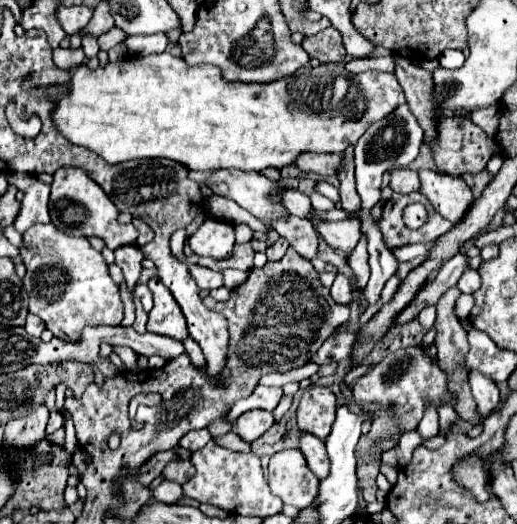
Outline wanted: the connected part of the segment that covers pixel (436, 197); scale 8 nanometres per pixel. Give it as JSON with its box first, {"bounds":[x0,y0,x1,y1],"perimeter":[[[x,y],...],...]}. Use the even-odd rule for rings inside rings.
{"bounds":[419,170,473,224],"perimeter":[[[419,170],[419,192],[433,208],[453,224],[457,224],[473,202],[473,194],[461,176],[439,174],[435,170]]]}

